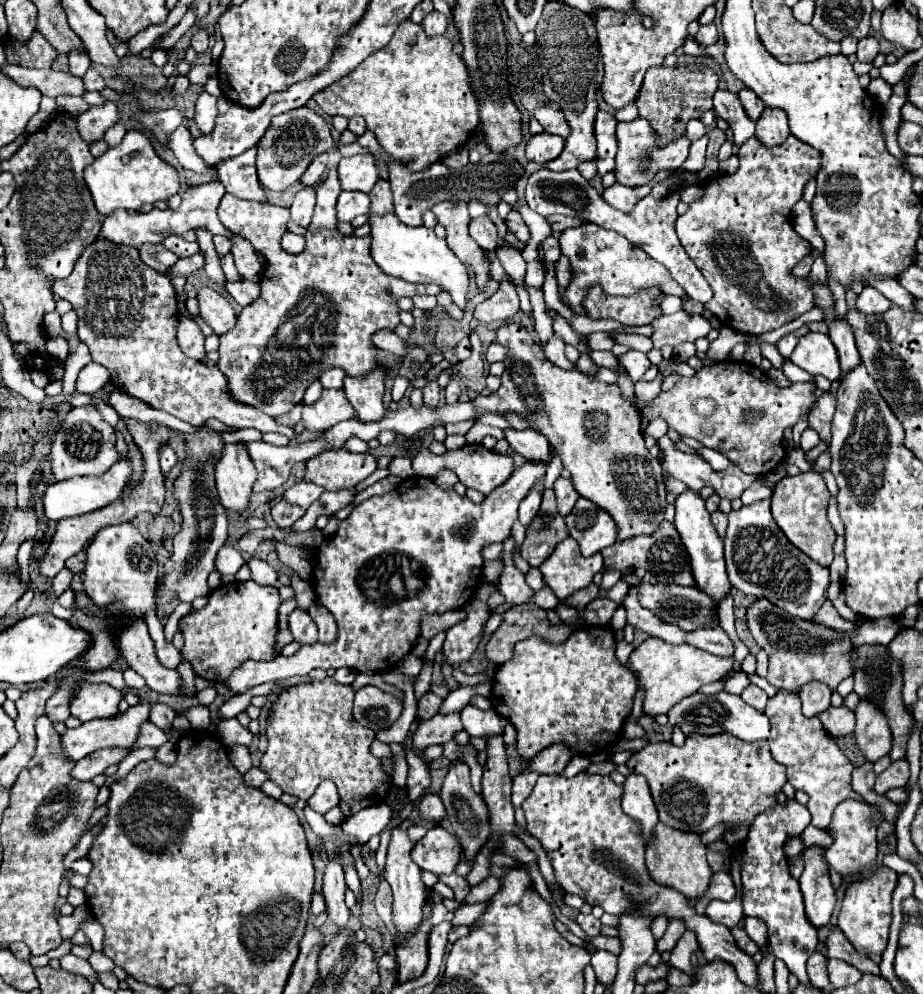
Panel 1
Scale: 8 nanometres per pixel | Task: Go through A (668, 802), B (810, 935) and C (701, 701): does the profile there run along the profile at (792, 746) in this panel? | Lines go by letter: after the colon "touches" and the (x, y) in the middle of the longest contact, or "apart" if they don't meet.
A: touches (775, 760)
B: touches (809, 813)
C: touches (769, 723)

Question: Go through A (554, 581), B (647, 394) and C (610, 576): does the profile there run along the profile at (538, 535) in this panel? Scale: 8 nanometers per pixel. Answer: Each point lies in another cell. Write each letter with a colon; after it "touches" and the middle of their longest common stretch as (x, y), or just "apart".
A: touches (553, 551)
B: apart
C: apart

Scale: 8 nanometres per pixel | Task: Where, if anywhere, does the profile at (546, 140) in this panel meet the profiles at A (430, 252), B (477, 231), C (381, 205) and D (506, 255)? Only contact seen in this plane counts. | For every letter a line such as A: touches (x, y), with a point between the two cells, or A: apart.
A: apart
B: apart
C: apart
D: apart

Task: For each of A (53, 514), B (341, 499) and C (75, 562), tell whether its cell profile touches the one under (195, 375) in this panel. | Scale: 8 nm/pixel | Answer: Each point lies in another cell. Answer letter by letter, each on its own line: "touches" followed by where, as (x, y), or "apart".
A: apart
B: apart
C: apart

